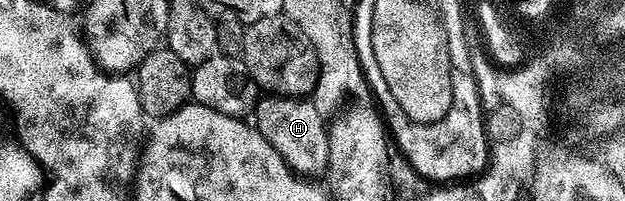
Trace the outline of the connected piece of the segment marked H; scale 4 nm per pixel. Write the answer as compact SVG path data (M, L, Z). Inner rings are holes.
M263 96L255 103L253 125L256 130L281 152L285 164L300 176L322 175L327 168L329 156L329 126L317 112L315 105L306 97Z

